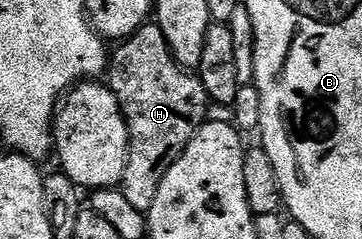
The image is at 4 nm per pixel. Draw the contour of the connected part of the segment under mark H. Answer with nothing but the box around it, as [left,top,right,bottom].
[108,23,211,214]

